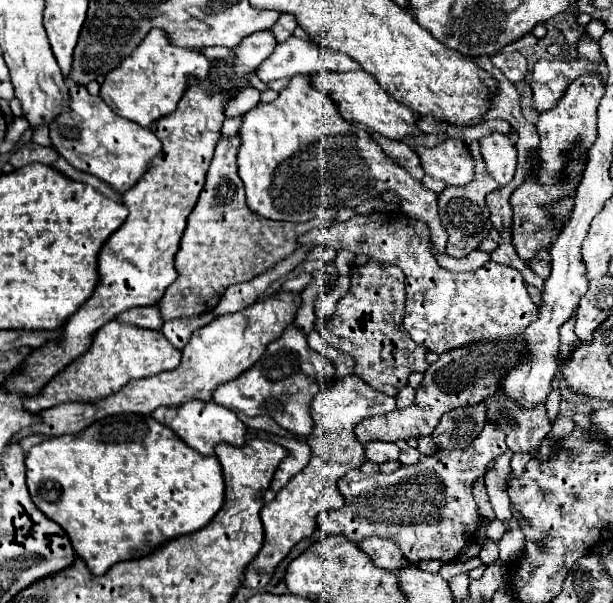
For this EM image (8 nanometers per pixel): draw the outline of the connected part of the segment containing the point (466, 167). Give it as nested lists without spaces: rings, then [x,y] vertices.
[[[444,139],[436,147],[416,147],[426,175],[442,179],[448,185],[466,185],[474,177],[474,159],[462,139]]]

